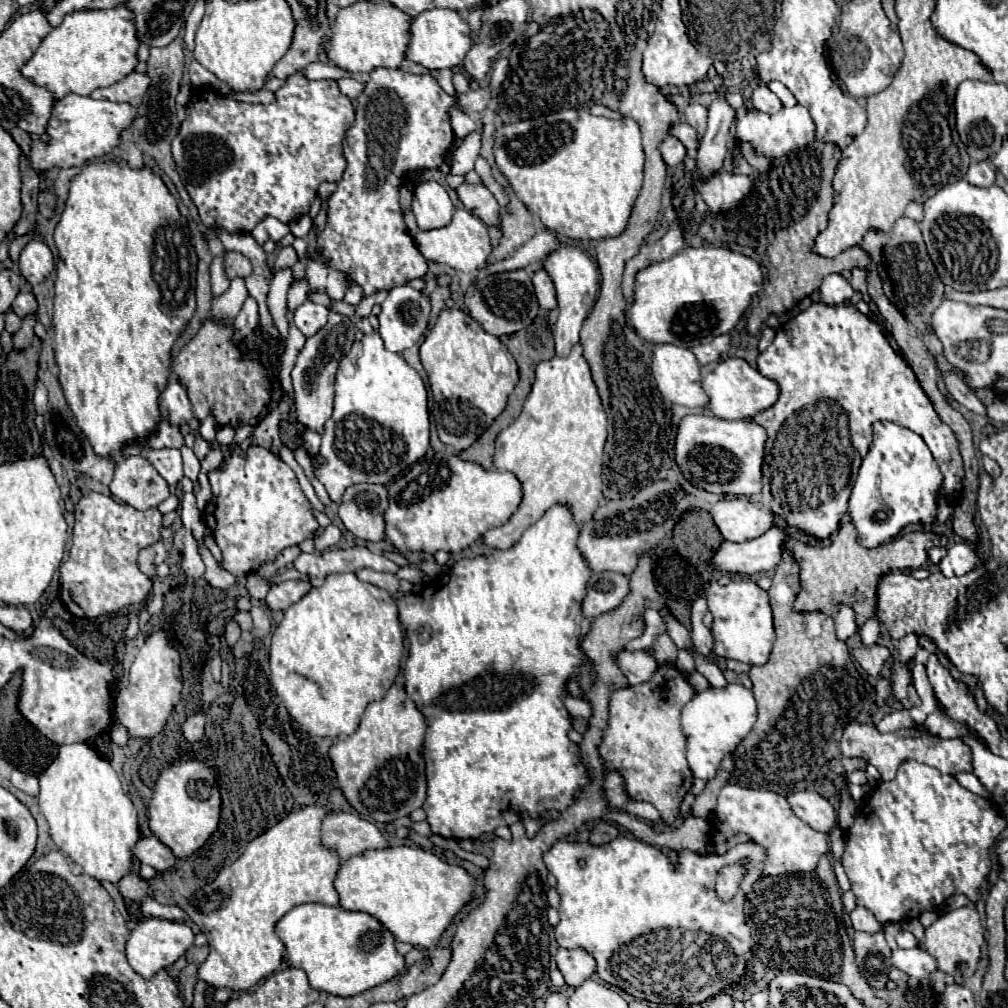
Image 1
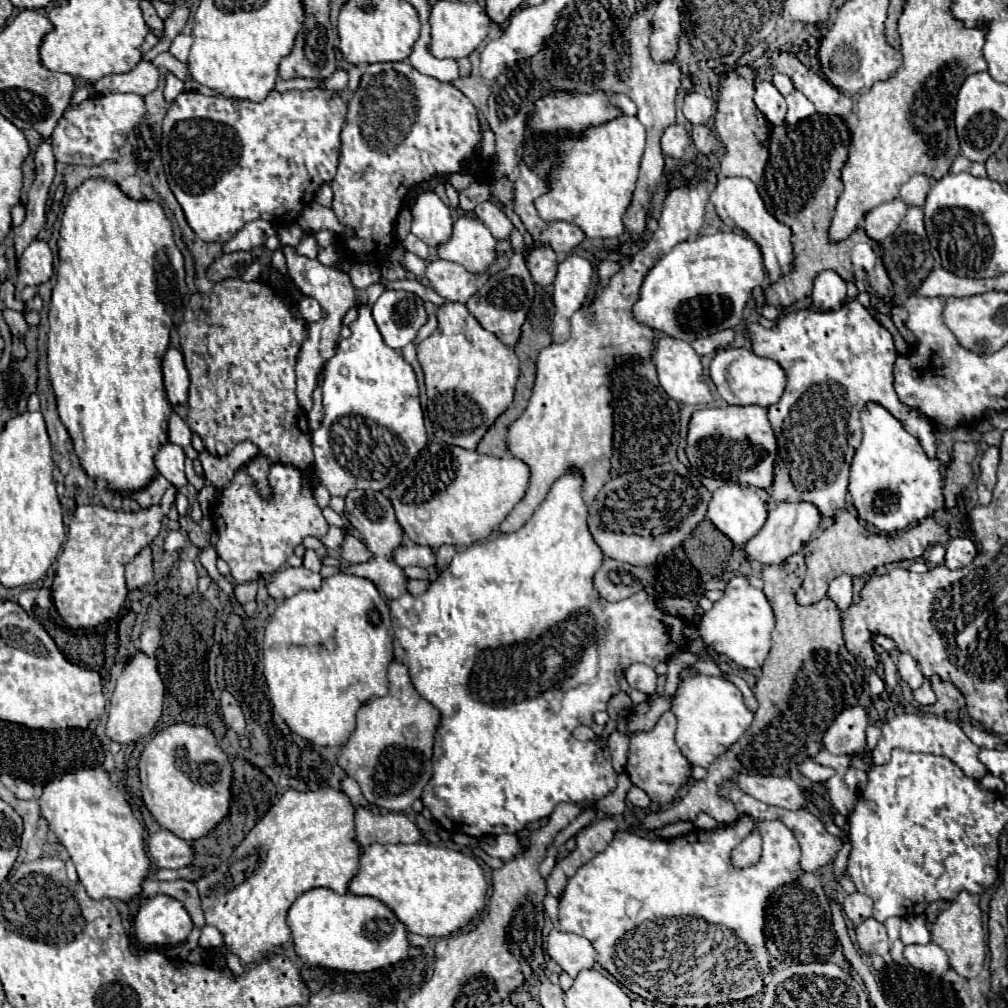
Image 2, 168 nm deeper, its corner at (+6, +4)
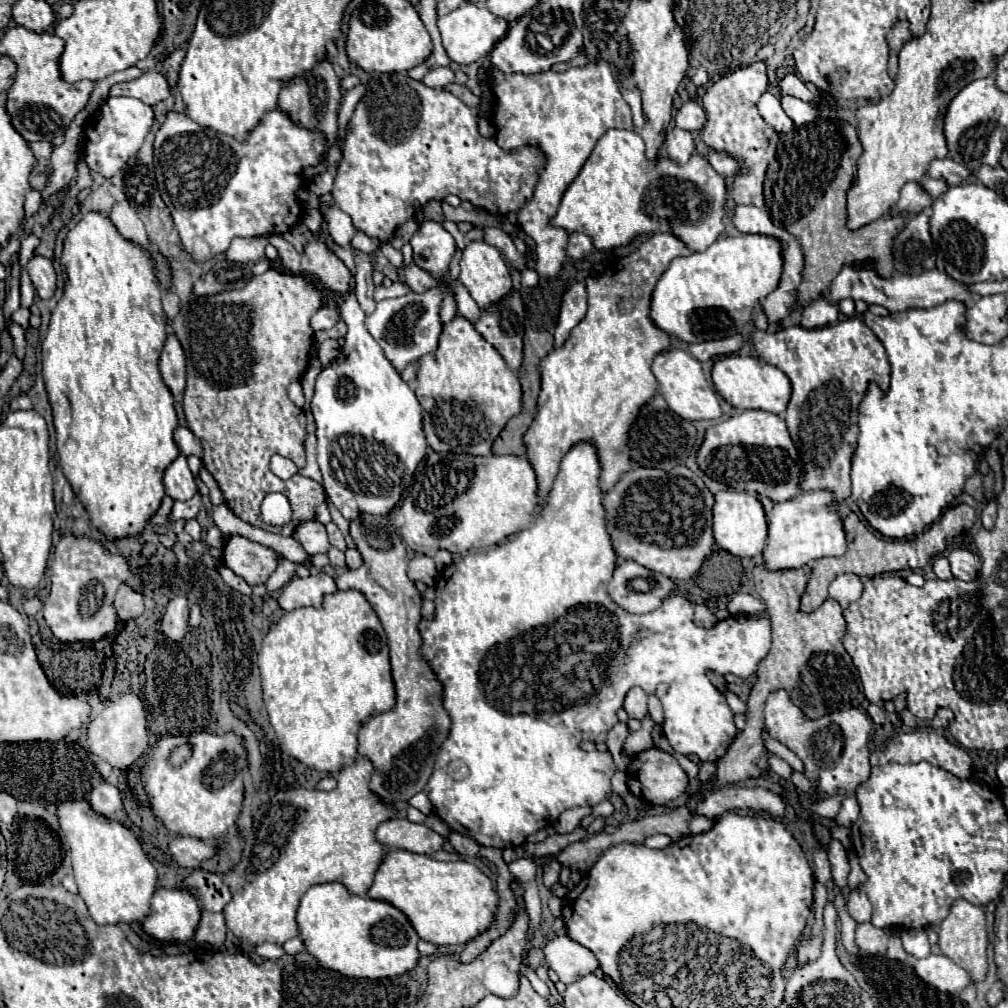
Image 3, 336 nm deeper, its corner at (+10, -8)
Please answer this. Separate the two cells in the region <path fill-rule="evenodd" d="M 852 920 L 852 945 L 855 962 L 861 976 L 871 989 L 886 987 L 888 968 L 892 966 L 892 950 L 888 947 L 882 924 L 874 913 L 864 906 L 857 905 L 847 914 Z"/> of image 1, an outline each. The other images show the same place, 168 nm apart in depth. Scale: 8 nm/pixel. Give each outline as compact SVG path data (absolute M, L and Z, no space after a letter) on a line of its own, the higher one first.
M857 905L854 909L851 910L850 913L847 914L847 920L852 920L852 926L854 926L851 930L862 931L874 933L878 932L878 930L882 930L883 926L876 920L876 916L874 913L868 908L864 908L864 906Z
M883 930L869 933L852 932L852 945L855 962L861 976L871 986L871 989L886 987L888 968L892 966L892 950L888 947Z

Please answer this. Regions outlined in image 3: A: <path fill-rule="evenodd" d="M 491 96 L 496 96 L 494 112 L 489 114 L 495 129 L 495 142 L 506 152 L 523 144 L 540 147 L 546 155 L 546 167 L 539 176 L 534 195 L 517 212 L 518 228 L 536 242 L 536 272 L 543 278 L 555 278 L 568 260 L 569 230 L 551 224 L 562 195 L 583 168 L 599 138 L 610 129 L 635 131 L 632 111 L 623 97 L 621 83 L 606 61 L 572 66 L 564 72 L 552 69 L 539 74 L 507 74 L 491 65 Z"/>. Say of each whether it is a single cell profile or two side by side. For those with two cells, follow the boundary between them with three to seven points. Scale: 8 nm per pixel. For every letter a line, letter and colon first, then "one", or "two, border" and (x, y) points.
A: one

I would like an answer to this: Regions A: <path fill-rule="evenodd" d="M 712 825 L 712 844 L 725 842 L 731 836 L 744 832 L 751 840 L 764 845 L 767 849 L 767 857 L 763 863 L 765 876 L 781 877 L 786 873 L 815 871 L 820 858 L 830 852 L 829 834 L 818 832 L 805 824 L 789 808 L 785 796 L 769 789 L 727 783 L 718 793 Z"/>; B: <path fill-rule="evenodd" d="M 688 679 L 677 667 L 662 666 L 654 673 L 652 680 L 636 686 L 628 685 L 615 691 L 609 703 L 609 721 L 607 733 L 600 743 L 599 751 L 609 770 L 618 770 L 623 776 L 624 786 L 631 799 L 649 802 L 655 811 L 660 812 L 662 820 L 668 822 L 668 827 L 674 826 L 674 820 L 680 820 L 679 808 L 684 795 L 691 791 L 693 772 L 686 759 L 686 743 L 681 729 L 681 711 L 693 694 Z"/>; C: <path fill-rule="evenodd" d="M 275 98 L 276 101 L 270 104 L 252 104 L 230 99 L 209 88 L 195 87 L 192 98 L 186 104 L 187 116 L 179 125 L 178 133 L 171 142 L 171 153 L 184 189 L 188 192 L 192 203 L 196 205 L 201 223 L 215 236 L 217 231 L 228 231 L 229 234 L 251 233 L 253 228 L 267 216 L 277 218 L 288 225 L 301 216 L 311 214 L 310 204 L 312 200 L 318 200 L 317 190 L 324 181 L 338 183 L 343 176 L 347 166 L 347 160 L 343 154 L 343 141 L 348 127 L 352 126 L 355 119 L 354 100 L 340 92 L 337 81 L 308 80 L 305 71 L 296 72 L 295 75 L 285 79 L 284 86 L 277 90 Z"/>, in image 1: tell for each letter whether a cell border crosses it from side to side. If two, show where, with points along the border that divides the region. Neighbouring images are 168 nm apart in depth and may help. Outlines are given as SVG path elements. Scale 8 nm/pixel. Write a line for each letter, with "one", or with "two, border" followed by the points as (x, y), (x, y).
A: one
B: one
C: one

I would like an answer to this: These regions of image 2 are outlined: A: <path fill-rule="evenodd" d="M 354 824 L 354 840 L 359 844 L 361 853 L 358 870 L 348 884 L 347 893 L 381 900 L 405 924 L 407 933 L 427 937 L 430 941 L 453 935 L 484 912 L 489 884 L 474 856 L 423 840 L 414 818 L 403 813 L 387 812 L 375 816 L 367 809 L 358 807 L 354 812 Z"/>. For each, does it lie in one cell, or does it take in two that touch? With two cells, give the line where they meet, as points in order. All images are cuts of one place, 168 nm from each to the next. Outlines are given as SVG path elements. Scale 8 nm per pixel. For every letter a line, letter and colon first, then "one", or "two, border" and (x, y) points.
A: two, border (422, 840), (393, 844), (371, 842), (361, 849)

